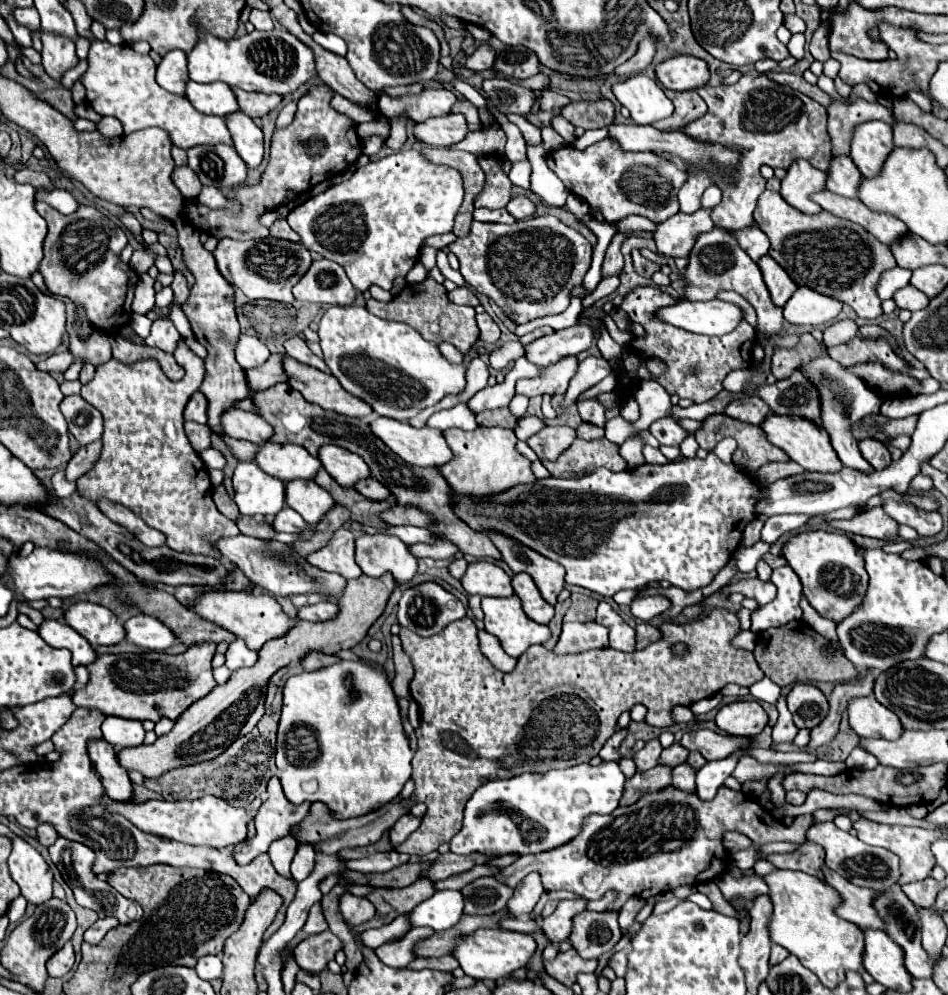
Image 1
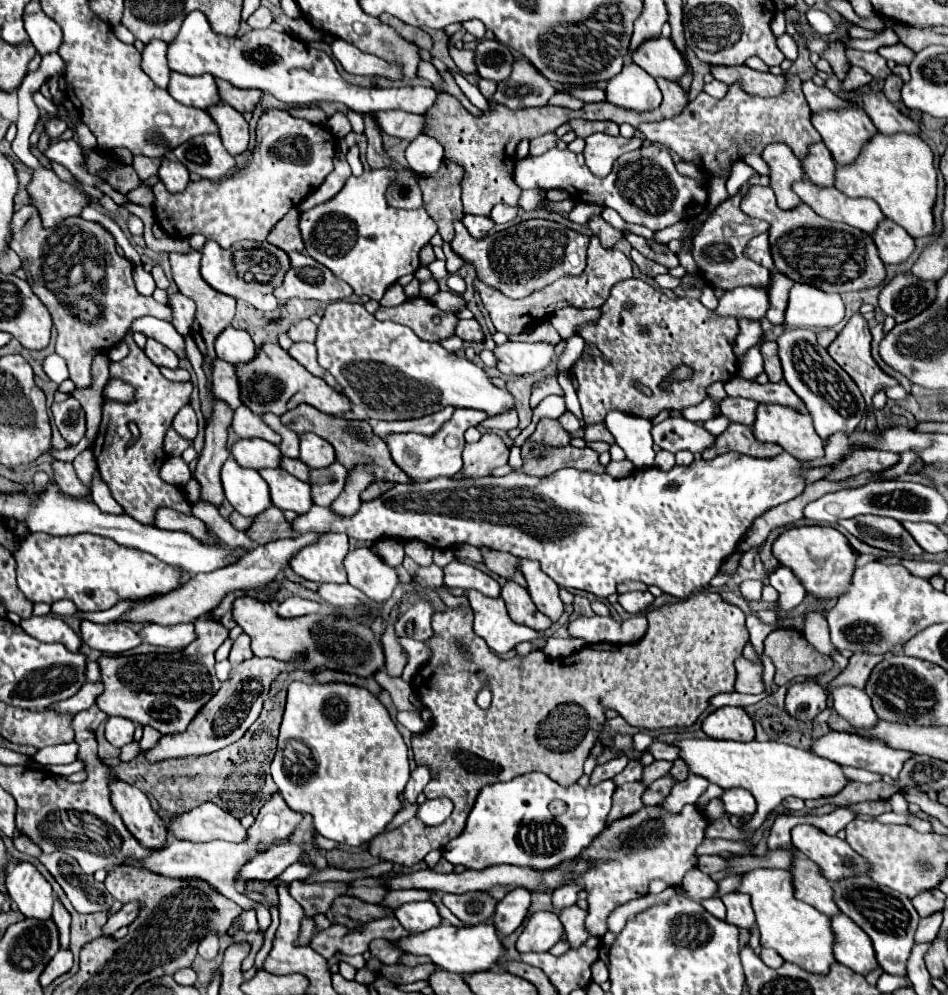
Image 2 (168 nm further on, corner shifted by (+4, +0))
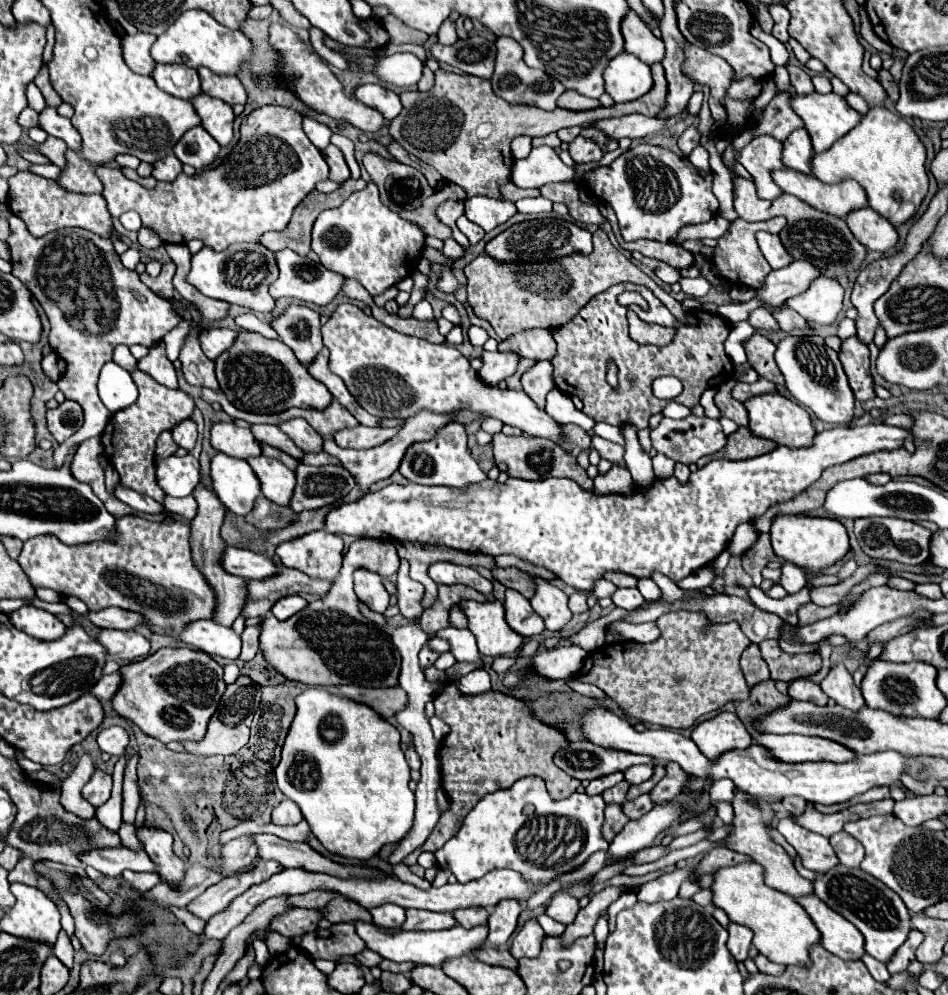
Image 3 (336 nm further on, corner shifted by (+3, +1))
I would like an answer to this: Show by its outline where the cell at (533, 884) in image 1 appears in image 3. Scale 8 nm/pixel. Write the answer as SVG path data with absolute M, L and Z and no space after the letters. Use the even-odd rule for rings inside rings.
M502 900L496 904L494 912L488 918L488 942L492 946L502 946L508 942L508 938L516 930L520 912L522 908L518 900Z

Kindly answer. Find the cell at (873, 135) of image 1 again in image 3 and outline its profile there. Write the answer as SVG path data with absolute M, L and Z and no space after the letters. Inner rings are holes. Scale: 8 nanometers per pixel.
M834 92L830 94L806 94L792 96L792 108L802 118L804 128L812 140L814 152L828 150L838 138L850 132L858 122L860 114L852 110L846 100Z

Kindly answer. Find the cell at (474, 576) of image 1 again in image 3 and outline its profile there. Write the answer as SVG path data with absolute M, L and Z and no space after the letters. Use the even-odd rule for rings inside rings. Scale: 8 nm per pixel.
M436 562L428 568L428 576L436 582L436 584L464 584L470 586L486 596L492 594L492 582L482 578L474 568L468 566L458 566L458 564L450 564L450 562Z

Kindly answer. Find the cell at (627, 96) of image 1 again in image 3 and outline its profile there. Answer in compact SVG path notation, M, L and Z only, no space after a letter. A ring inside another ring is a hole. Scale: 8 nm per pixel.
M622 52L610 60L604 72L604 88L614 102L630 102L644 96L652 88L652 74L648 64L636 56Z

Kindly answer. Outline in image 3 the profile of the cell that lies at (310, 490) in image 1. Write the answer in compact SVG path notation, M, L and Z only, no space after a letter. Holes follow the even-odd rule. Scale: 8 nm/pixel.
M256 456L246 462L258 476L262 494L276 504L288 506L290 496L294 492L294 484L296 484L294 472L288 470L282 462L278 462L274 458L266 458L266 456Z

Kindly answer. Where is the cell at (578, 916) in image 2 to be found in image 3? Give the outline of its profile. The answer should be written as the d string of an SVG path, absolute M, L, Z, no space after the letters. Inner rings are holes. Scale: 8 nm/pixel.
M566 890L556 892L546 906L546 914L550 918L554 918L556 922L562 922L562 924L572 924L578 910L580 910L578 900L572 894L568 894Z

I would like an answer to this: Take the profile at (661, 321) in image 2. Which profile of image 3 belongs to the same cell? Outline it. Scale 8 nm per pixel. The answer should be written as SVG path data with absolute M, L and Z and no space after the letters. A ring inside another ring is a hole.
M616 284L606 292L594 296L572 322L552 330L556 354L550 358L550 362L554 366L552 378L556 388L568 396L576 394L584 402L582 412L586 416L594 418L596 422L606 422L612 426L630 424L642 430L646 428L648 418L662 412L662 408L668 404L668 400L660 400L652 394L652 382L656 378L676 376L682 382L684 390L674 398L674 402L692 408L698 404L704 390L718 388L734 376L734 364L724 352L724 342L730 334L730 326L718 314L698 310L688 314L688 320L692 320L692 324L678 324L676 336L668 346L642 346L628 336L628 308L618 304L618 296L626 290L636 290L648 300L648 312L634 306L634 312L640 320L656 322L662 326L676 324L676 318L670 314L670 310L646 286ZM608 362L614 362L618 366L618 390L612 390L606 382Z

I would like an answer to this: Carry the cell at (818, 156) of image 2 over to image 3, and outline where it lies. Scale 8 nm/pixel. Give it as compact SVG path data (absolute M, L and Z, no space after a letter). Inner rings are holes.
M804 128L794 130L784 142L782 142L782 164L804 172L804 174L812 174L810 170L810 158L812 158L812 144L810 144L810 136L806 134Z

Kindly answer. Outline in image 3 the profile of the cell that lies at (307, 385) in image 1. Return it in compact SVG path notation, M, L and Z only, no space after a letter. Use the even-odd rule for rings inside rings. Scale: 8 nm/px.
M238 332L234 348L222 352L216 360L216 378L226 398L244 412L280 414L292 406L324 410L332 402L326 386L306 372L294 352L280 340L268 340L256 332Z

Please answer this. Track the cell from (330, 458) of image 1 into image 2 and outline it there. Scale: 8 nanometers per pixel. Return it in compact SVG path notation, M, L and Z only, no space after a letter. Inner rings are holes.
M305 433L301 435L301 461L309 469L325 469L325 465L333 465L337 459L333 445L313 433Z

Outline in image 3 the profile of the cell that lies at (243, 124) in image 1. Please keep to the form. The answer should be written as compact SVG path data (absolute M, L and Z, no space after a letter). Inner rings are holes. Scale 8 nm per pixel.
M204 92L194 96L194 100L190 100L190 102L192 102L196 114L200 116L200 126L220 146L226 146L232 140L232 122L234 122L232 106L218 98L210 98Z

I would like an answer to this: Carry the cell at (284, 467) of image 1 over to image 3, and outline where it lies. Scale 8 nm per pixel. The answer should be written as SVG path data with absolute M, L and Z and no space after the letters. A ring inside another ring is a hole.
M216 422L210 428L210 444L214 450L232 458L260 456L260 446L248 428L240 428L234 422Z

